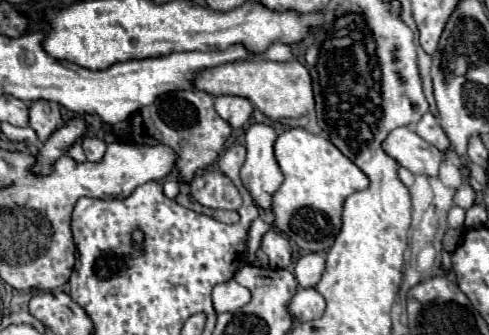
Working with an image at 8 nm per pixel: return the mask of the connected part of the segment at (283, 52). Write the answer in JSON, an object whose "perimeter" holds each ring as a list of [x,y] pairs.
{"perimeter":[[[275,43],[273,47],[269,47],[269,51],[265,51],[263,55],[259,55],[261,59],[271,59],[271,61],[291,61],[291,47],[283,45],[283,43]]]}

